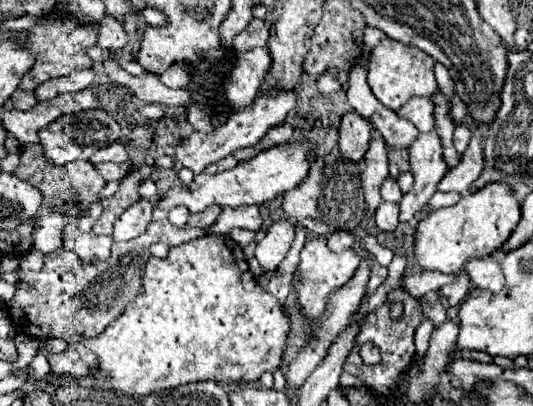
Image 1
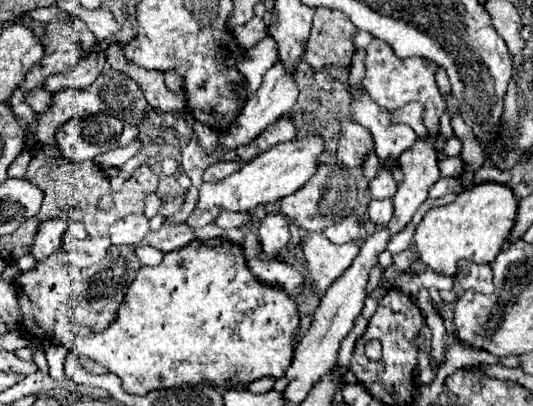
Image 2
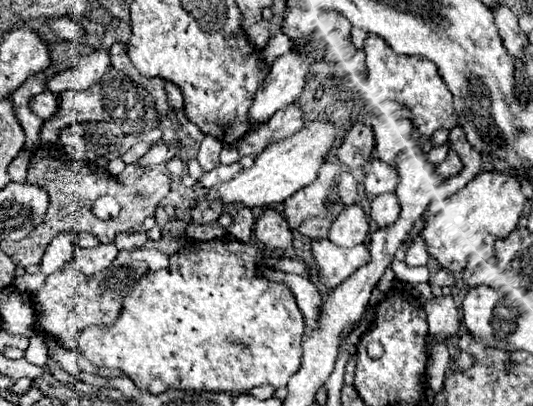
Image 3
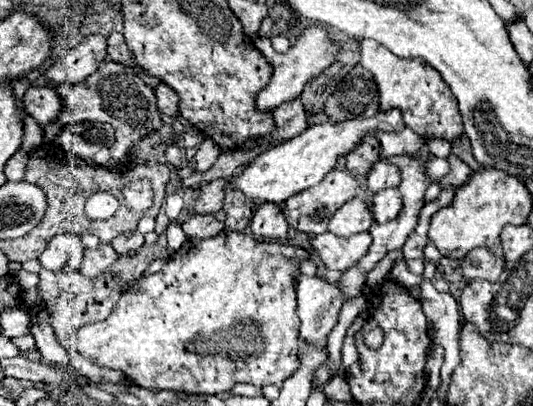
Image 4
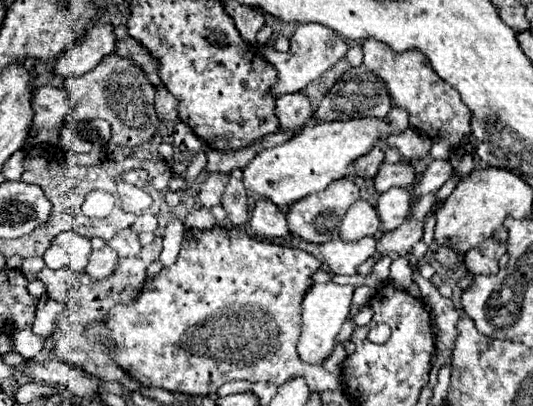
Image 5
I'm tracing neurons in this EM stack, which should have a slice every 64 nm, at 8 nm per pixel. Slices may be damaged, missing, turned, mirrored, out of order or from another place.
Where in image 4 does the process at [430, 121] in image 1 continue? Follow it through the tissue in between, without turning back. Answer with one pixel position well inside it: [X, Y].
[294, 166]

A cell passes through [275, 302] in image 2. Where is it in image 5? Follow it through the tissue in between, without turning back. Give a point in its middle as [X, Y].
[229, 310]

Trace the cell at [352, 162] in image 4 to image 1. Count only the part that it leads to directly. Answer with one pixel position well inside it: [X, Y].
[355, 131]

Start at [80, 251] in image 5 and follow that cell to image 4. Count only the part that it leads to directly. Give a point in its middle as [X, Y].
[58, 252]

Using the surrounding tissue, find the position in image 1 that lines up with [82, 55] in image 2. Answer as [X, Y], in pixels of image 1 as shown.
[79, 61]

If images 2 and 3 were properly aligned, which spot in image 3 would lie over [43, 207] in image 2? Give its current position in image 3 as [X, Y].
[47, 210]

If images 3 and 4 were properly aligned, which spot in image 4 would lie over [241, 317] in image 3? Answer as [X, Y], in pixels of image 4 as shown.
[237, 315]

